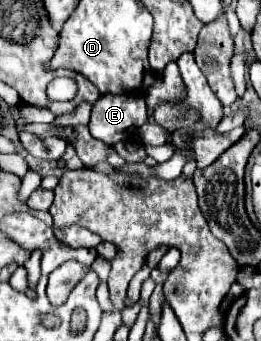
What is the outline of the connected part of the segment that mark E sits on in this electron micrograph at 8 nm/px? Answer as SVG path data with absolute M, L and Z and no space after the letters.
M102 95L90 117L90 133L104 141L106 145L116 145L118 141L130 137L136 127L148 121L146 103L142 95Z

